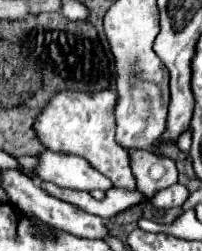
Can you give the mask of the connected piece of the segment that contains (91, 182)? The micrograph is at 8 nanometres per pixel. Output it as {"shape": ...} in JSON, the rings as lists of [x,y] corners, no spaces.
{"shape":[[[46,150],[46,154],[40,154],[40,166],[34,170],[40,180],[48,180],[58,184],[60,188],[70,190],[110,190],[112,182],[96,172],[84,158],[80,156],[64,156],[64,154],[52,154],[52,150]]]}

